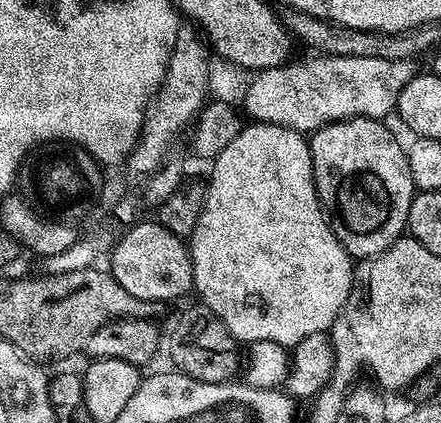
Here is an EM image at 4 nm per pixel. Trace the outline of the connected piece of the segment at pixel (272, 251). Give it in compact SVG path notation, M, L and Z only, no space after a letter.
M252 122L241 128L238 138L234 138L234 142L230 142L230 146L226 146L226 150L222 150L222 154L218 154L216 159L211 161L210 168L212 168L212 177L207 177L206 180L204 209L198 218L198 226L194 226L190 237L192 283L195 295L200 295L199 303L224 323L226 330L230 330L235 340L245 345L265 340L266 342L278 342L285 346L295 346L309 334L328 332L332 323L339 318L342 306L348 301L348 296L352 292L354 260L342 246L342 242L338 242L325 210L320 205L309 141L301 133L289 128Z

